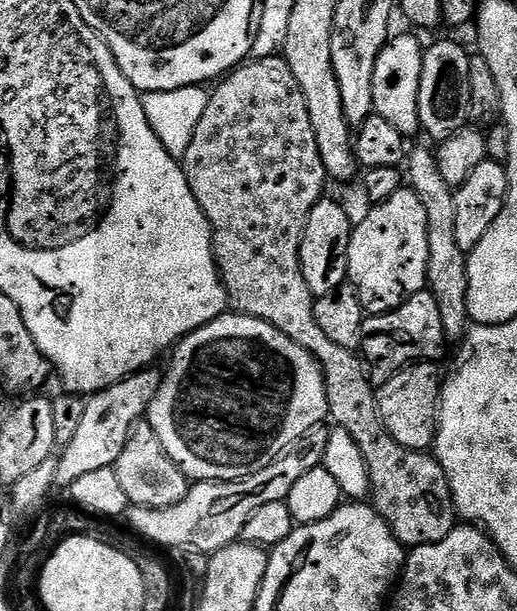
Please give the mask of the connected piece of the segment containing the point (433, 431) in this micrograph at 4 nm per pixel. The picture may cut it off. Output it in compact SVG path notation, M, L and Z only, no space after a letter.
M419 362L397 370L384 385L377 387L378 419L392 440L409 450L429 451L438 435L440 377L428 362Z

